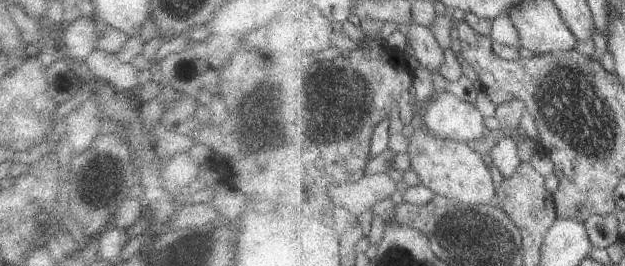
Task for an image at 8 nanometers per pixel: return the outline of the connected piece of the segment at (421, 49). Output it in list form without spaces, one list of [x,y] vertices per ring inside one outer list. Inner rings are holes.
[[[415,21],[404,28],[404,35],[409,39],[420,65],[432,73],[438,73],[438,69],[442,69],[442,65],[444,65],[445,51],[438,45],[437,39],[434,39],[430,28]]]

